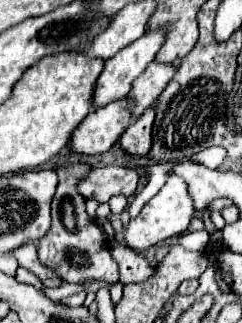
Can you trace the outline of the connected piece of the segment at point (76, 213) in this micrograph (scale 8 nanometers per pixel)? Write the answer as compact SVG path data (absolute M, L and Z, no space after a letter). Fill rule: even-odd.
M74 163L56 169L60 183L56 189L56 197L52 199L52 227L42 239L38 239L38 259L46 267L54 269L68 283L80 283L82 279L102 279L106 283L116 283L118 267L110 257L108 241L100 225L94 219L90 221L84 207L86 199L78 195L78 183L90 171L92 167L86 163Z

